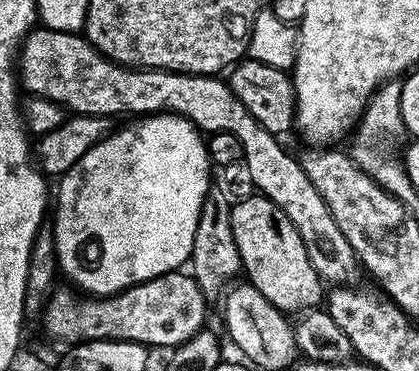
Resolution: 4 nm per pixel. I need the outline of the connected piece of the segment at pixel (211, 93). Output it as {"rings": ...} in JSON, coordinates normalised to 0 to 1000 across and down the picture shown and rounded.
{"rings":[[[117,67],[79,78],[57,105],[41,151],[41,213],[57,248],[64,243],[74,256],[95,256],[117,272],[136,272],[162,302],[184,310],[277,315],[274,310],[284,307],[313,307],[313,315],[339,315],[406,305],[449,321],[484,358],[508,353],[556,358],[566,380],[575,380],[585,453],[589,450],[592,477],[609,491],[606,512],[630,526],[635,536],[654,542],[680,574],[680,585],[699,596],[709,628],[718,628],[718,650],[728,650],[728,682],[737,682],[737,704],[747,704],[747,725],[757,725],[761,749],[790,768],[828,768],[845,755],[838,749],[847,739],[859,736],[862,712],[847,690],[845,671],[804,612],[766,520],[749,507],[747,491],[737,488],[716,431],[704,418],[695,420],[666,388],[673,383],[652,358],[642,358],[642,348],[625,342],[604,315],[604,305],[594,305],[594,294],[575,283],[575,272],[566,272],[549,221],[532,216],[530,224],[530,210],[508,202],[434,202],[420,191],[356,191],[291,181],[286,170],[251,156],[196,92],[174,84],[131,84]]]}

